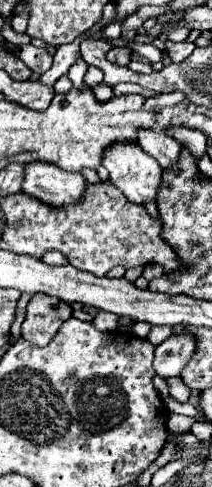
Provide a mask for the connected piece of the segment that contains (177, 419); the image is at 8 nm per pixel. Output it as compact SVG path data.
M172 413L170 419L168 419L168 429L170 429L170 433L188 433L190 431L190 425L194 421L196 421L194 417L184 417L184 415Z

